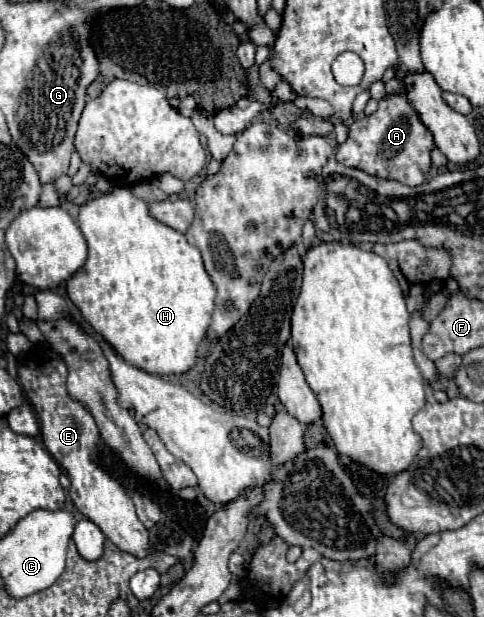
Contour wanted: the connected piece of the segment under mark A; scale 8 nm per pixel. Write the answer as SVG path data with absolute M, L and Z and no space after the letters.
M386 95L378 103L376 113L364 119L356 119L350 125L348 139L336 149L336 161L346 167L366 171L368 175L400 181L404 185L414 187L424 181L424 173L430 169L432 147L434 147L432 133L422 125L420 117L408 105L406 97Z

